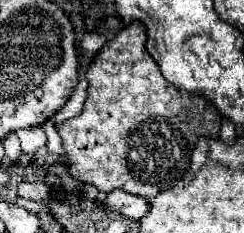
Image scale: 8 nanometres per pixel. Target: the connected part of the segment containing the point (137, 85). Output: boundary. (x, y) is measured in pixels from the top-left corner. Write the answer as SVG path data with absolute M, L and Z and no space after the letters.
M138 21L126 25L114 39L105 43L97 52L94 61L86 69L88 97L80 115L66 119L56 125L62 137L68 173L80 183L98 187L104 193L114 189L124 189L140 197L156 197L164 189L170 189L180 177L184 177L190 167L190 155L198 145L200 137L220 137L222 117L220 113L200 95L176 89L166 81L156 61L148 55L146 47L146 27Z

